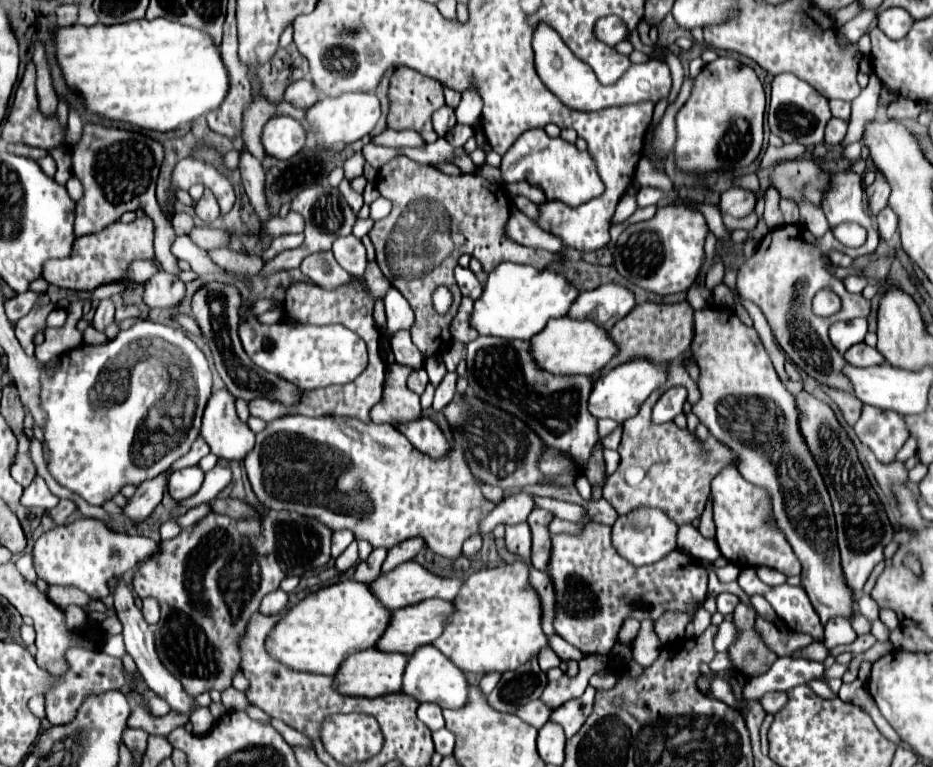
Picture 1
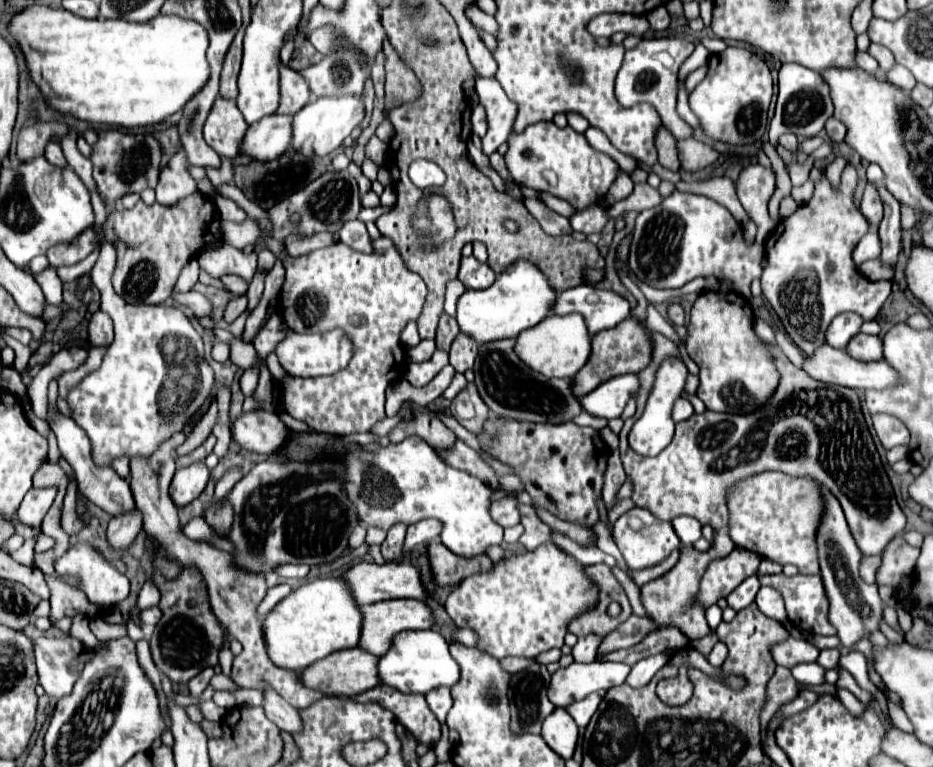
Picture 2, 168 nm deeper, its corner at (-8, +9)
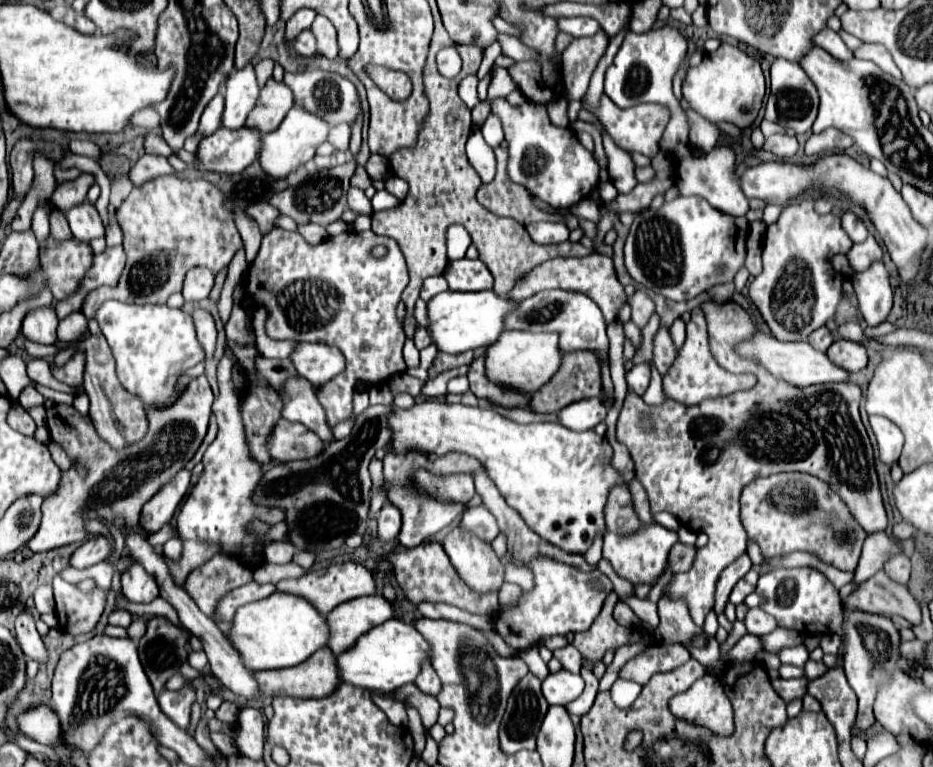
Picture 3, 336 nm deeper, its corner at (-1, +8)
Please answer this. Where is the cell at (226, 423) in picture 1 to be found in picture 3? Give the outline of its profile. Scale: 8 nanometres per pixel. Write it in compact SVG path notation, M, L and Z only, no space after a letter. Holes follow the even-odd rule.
M281 419L275 425L267 447L273 459L287 463L291 459L313 459L315 455L319 455L319 451L323 451L325 443L303 423Z

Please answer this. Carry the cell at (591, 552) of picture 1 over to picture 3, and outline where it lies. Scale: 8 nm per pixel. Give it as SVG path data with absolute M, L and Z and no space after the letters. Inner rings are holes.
M567 645L567 647L563 647L563 649L555 649L555 651L553 651L553 657L559 659L559 663L563 665L563 669L567 669L567 671L571 671L571 673L579 673L583 655L581 655L573 645Z

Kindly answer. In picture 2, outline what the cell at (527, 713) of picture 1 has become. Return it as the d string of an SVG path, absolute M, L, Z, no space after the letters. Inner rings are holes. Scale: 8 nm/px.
M592 662L592 664L570 664L568 668L560 668L552 674L552 682L548 688L548 700L554 706L568 706L570 702L582 700L584 696L610 690L626 682L630 672L628 664L620 662Z

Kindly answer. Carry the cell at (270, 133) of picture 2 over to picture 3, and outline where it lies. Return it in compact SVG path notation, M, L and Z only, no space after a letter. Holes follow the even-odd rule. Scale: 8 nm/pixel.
M219 129L215 135L199 141L195 151L193 167L197 171L211 171L211 173L241 173L249 167L259 153L261 135L255 129Z

